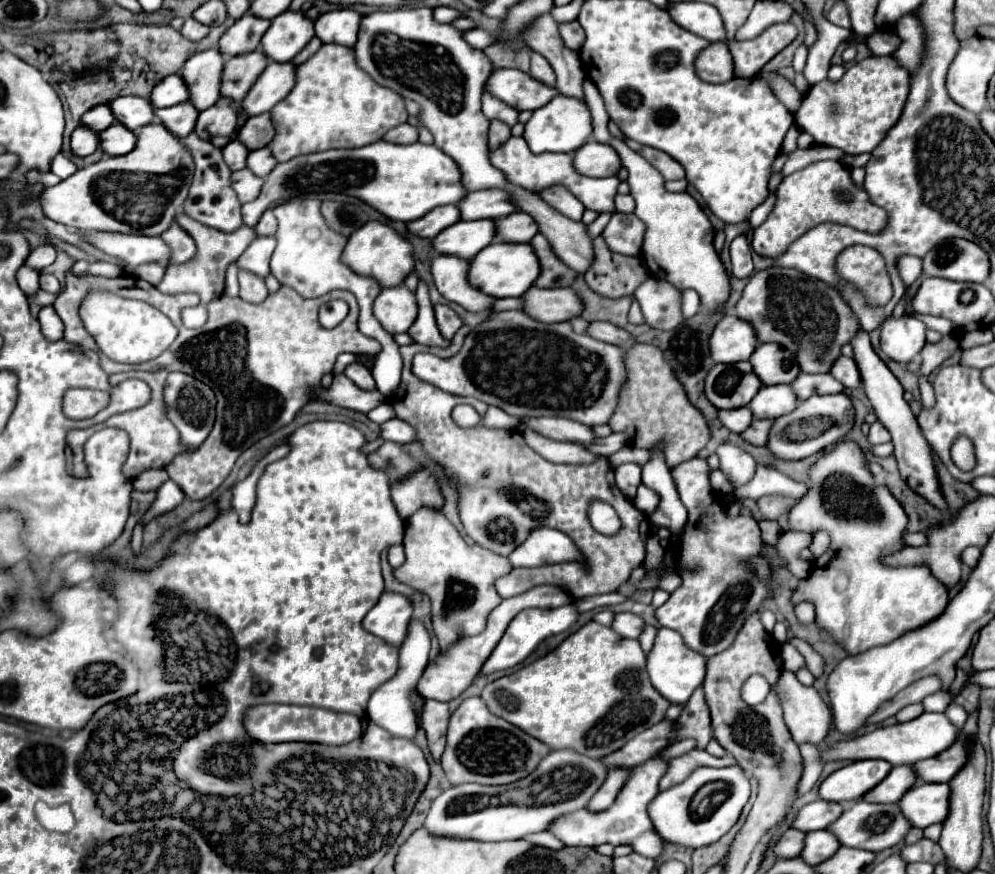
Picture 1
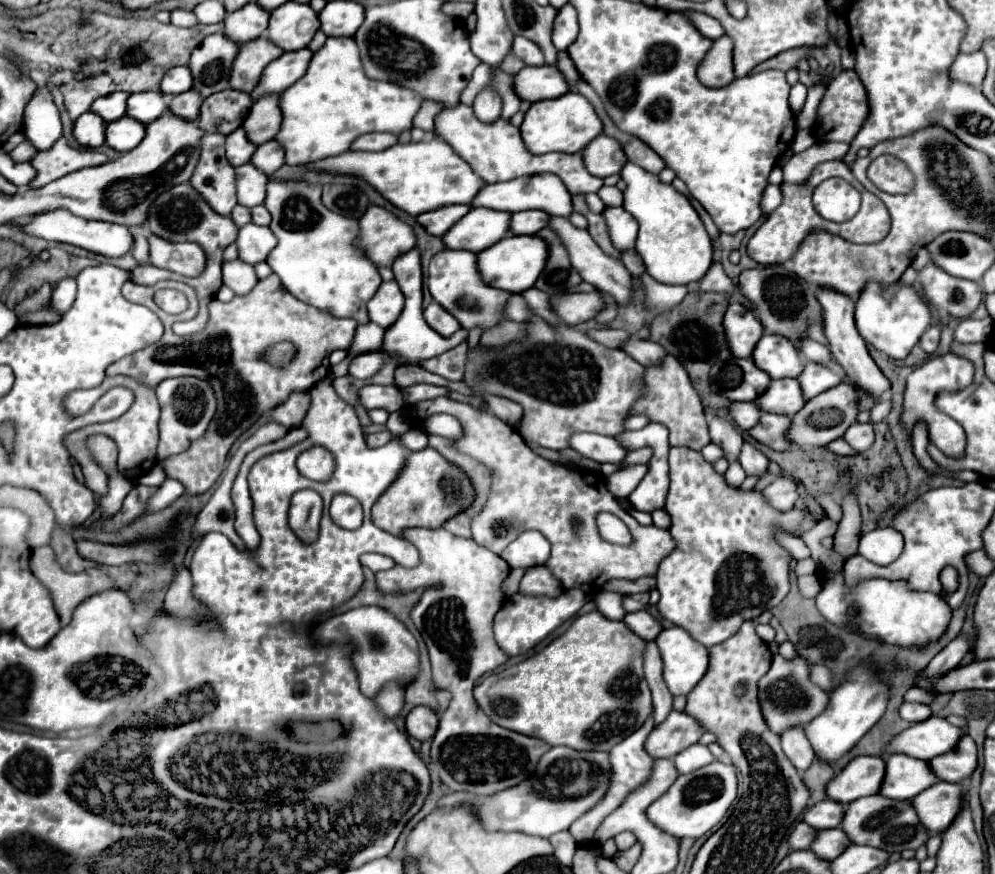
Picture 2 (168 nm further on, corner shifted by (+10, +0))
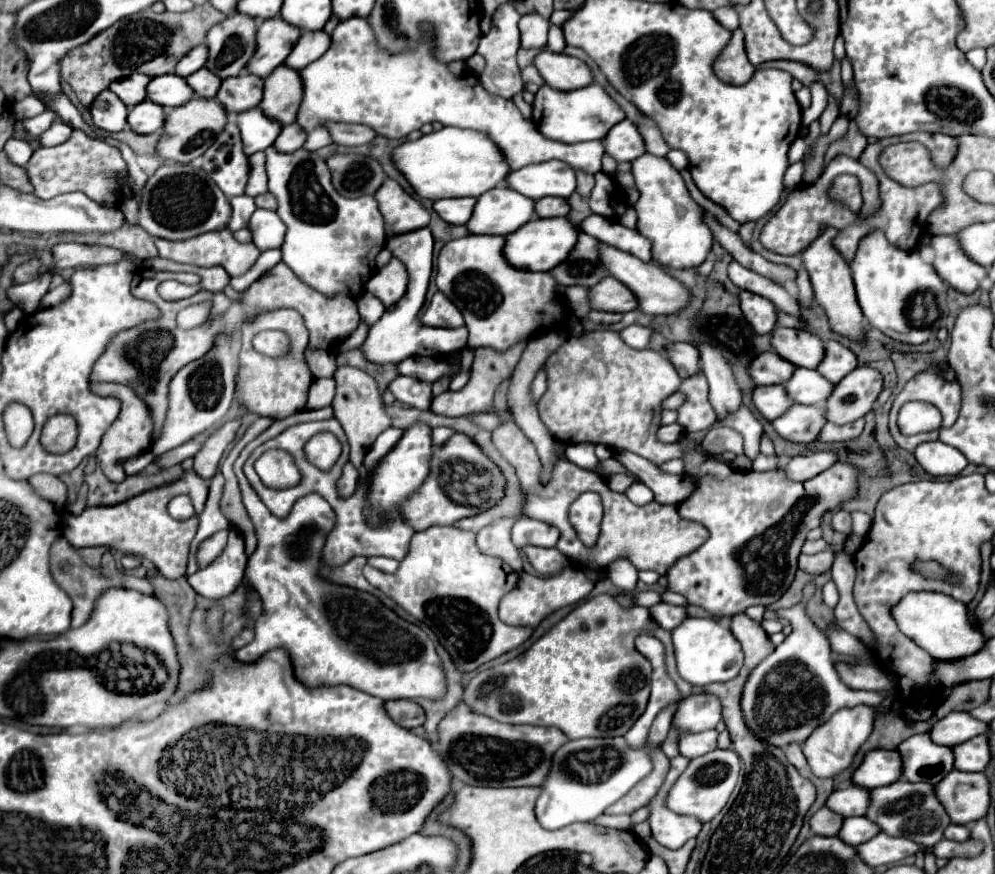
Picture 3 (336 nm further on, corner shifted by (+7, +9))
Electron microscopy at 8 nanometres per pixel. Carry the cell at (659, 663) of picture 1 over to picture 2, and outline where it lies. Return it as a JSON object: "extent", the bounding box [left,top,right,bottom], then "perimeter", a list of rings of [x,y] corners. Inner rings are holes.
{"extent":[656,626,708,696],"perimeter":[[[680,626],[662,630],[656,644],[664,662],[664,682],[668,690],[674,696],[688,696],[708,672],[708,648],[700,646],[700,642]]]}

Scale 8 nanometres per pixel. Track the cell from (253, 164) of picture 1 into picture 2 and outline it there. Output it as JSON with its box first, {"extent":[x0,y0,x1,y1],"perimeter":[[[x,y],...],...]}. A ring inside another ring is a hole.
{"extent":[252,140,284,176],"perimeter":[[[276,140],[266,142],[252,156],[252,164],[260,168],[266,176],[272,176],[284,164],[284,148]]]}

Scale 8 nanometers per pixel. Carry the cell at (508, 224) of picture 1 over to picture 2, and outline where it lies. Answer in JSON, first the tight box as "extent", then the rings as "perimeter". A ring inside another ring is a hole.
{"extent":[510,210,550,234],"perimeter":[[[524,210],[512,214],[510,232],[512,234],[536,234],[538,230],[546,228],[550,222],[550,216],[540,210]]]}

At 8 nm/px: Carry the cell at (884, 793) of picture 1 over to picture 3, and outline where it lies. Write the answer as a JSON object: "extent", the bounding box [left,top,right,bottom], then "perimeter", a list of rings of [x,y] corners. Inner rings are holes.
{"extent":[897,735,953,783],"perimeter":[[[929,735],[905,739],[897,751],[903,759],[903,779],[911,783],[939,783],[953,769],[951,747],[935,745]]]}

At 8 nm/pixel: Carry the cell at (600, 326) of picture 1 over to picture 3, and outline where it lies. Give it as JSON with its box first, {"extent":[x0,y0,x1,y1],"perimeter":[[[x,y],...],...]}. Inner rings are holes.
{"extent":[667,343,699,377],"perimeter":[[[669,343],[667,359],[675,365],[679,377],[691,377],[699,371],[699,351],[691,343]]]}

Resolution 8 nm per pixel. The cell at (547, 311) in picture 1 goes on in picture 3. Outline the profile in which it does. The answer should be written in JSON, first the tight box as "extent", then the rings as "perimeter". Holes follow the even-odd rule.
{"extent":[587,277,637,313],"perimeter":[[[605,277],[587,291],[589,291],[589,305],[595,311],[627,313],[637,309],[637,301],[633,293],[625,285],[619,285],[619,281],[615,281],[613,277]]]}

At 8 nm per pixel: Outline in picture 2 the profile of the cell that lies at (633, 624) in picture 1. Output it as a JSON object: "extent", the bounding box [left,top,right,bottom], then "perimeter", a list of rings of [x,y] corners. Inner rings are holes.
{"extent":[624,612,664,640],"perimeter":[[[630,612],[624,616],[624,622],[632,632],[636,632],[644,640],[656,640],[656,636],[664,630],[664,626],[648,612]]]}

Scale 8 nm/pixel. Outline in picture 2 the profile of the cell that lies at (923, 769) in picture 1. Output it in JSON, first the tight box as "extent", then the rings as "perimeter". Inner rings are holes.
{"extent":[930,736,978,782],"perimeter":[[[970,736],[962,738],[956,750],[936,756],[930,762],[930,766],[936,772],[936,776],[944,782],[964,782],[978,768],[978,754],[974,740]]]}

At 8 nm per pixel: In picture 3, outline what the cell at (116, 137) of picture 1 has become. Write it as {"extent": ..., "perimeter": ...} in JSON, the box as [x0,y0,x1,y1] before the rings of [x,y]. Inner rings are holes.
{"extent":[127,99,163,135],"perimeter":[[[145,99],[139,105],[131,107],[127,123],[133,133],[139,133],[139,135],[155,133],[163,127],[163,107]]]}

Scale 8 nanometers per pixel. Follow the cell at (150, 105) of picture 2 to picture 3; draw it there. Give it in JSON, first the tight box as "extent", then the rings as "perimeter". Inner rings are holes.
{"extent":[147,75,193,107],"perimeter":[[[161,75],[153,77],[147,85],[147,99],[155,101],[161,107],[179,107],[193,97],[191,87],[185,79],[177,75]]]}

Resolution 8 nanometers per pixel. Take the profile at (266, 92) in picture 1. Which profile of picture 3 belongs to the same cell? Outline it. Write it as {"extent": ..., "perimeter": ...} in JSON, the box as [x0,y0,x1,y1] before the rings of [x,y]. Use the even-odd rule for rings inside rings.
{"extent":[285,31,329,71],"perimeter":[[[315,31],[315,33],[303,33],[299,37],[299,41],[295,43],[291,55],[287,57],[285,65],[291,69],[301,71],[303,67],[307,67],[309,63],[313,63],[315,59],[319,59],[327,49],[329,49],[329,35],[323,31]]]}

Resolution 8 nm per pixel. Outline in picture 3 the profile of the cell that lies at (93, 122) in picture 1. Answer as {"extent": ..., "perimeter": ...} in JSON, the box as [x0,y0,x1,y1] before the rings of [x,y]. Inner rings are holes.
{"extent":[109,75,149,107],"perimeter":[[[131,75],[127,79],[119,79],[119,81],[113,81],[109,85],[109,89],[127,105],[127,107],[133,107],[137,103],[141,103],[145,99],[145,87],[149,83],[149,77],[145,75]]]}

